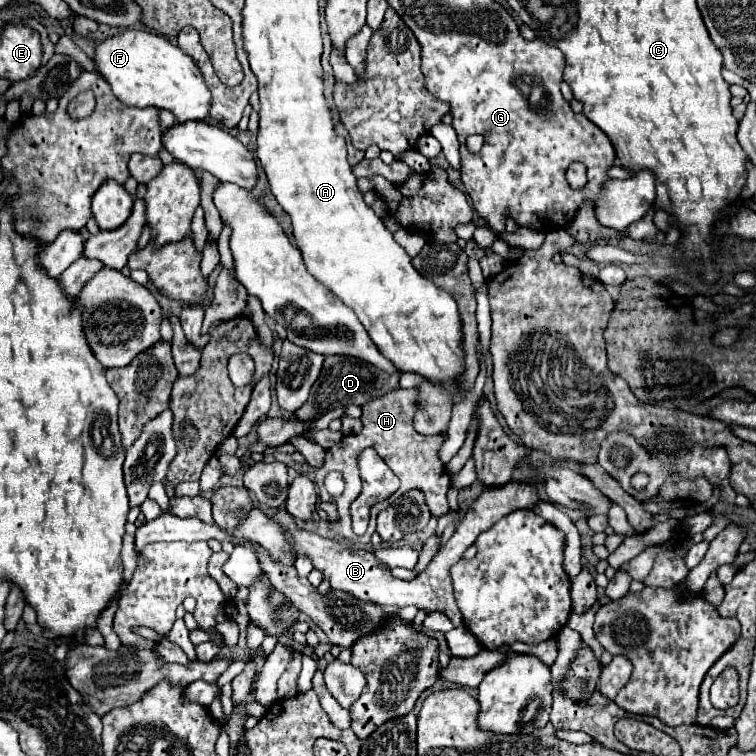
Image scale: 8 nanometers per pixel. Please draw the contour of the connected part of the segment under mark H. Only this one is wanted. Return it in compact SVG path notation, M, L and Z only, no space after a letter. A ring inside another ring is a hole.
M410 388L410 390L394 390L388 392L386 396L372 400L368 404L362 406L362 422L364 428L358 434L348 434L342 436L342 440L338 444L334 444L330 450L326 450L324 456L324 464L316 468L316 486L320 490L320 500L324 502L332 502L336 504L338 510L338 520L330 522L330 530L338 536L342 536L344 540L354 540L352 534L352 526L350 526L350 504L352 504L352 468L356 468L356 456L360 450L374 446L376 452L382 456L382 460L390 466L390 470L400 478L400 490L392 496L400 496L402 492L410 490L410 488L420 488L426 496L426 504L430 506L432 516L444 516L448 512L448 500L446 500L446 492L450 488L450 476L448 470L444 466L444 462L438 456L438 450L444 442L442 436L422 436L414 430L412 426L412 418L414 418L414 410L418 410L418 390ZM332 470L338 470L344 476L346 488L344 494L338 498L332 498L326 488L324 488L324 476Z

